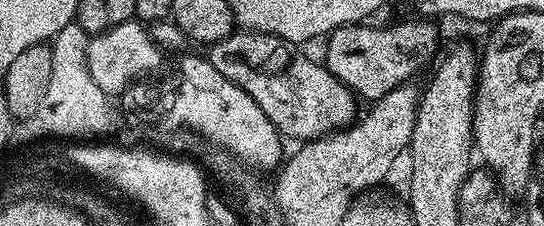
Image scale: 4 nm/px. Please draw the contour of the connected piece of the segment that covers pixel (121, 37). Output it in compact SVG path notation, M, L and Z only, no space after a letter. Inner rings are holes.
M137 19L124 21L106 31L91 35L87 42L87 68L100 90L114 98L126 91L131 84L141 81L149 72L162 64L163 49L153 40L151 33Z

